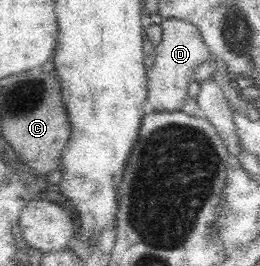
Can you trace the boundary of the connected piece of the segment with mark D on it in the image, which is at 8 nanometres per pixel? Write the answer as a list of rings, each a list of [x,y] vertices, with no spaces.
[[[170,18],[160,23],[162,27],[162,40],[155,47],[156,60],[148,74],[147,102],[152,105],[153,111],[160,113],[172,113],[181,111],[188,101],[188,83],[191,79],[197,79],[196,69],[204,61],[212,60],[209,47],[204,43],[199,29],[178,19]]]

